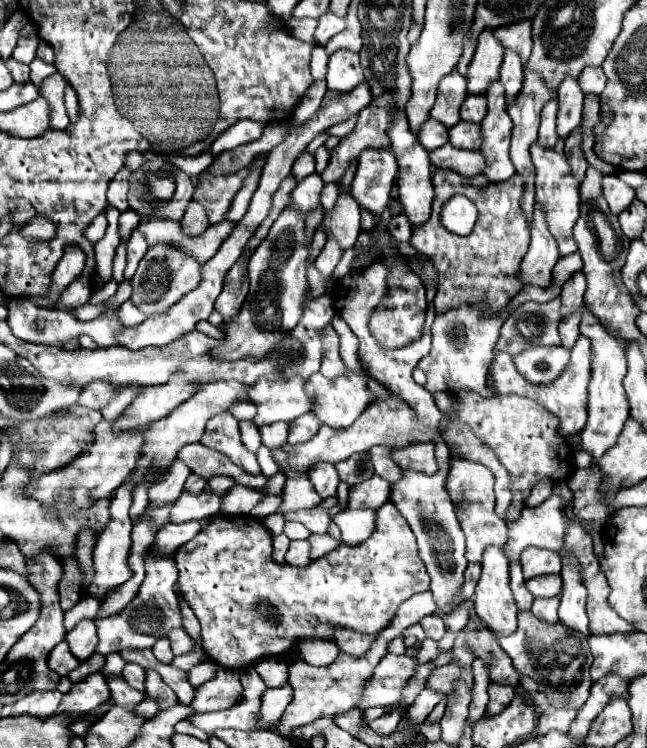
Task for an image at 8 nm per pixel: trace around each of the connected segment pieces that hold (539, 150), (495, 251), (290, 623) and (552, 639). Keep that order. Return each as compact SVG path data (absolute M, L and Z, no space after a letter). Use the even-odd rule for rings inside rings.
M532 144L532 162L536 166L536 202L542 206L546 224L550 234L556 238L560 256L574 254L578 250L576 240L572 236L572 228L580 218L580 196L578 196L578 180L574 180L570 166L566 164L566 156L558 148L542 148L540 144Z
M436 170L432 182L436 186L432 216L424 226L412 230L410 244L438 268L438 294L434 298L436 312L446 312L462 302L486 302L494 310L504 308L520 290L520 280L508 276L518 272L530 242L530 230L520 208L524 192L522 178L514 174L510 180L494 184L486 182L482 176L464 180L464 176L458 176L456 172ZM456 194L464 194L478 208L478 220L470 236L456 236L440 222L442 206Z
M388 502L376 514L376 530L364 544L340 544L330 554L308 564L306 568L292 568L288 564L278 566L272 560L272 536L260 520L246 516L244 522L242 516L216 516L194 540L186 542L176 554L182 594L202 624L204 652L220 666L240 670L262 660L262 656L278 656L288 652L292 646L296 648L296 642L302 636L322 634L332 638L338 624L368 634L378 634L384 630L404 600L408 600L412 594L428 590L430 578L422 558L418 556L414 534L396 506Z
M522 612L518 620L518 630L510 636L498 636L498 642L502 644L502 650L512 658L512 666L520 674L542 684L540 690L546 694L550 706L574 710L580 710L584 706L592 686L588 674L592 656L586 636L580 636L580 632L566 630L566 626L562 626L560 622L542 624L532 616L532 612Z

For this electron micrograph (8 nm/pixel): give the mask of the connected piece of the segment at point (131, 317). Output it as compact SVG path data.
M126 300L126 302L118 308L118 320L120 320L124 326L138 326L142 320L146 320L146 316L142 316L142 312L140 312L130 300Z

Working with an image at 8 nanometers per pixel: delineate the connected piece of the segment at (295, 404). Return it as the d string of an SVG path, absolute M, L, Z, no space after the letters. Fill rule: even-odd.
M290 378L282 382L258 380L248 388L248 398L258 410L252 420L256 426L272 424L278 420L292 422L312 408L310 398L304 392L302 378Z

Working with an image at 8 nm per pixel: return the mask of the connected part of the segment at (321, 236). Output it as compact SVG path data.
M318 228L316 230L316 234L314 234L314 240L312 240L312 248L310 248L310 262L308 264L312 264L316 258L318 258L318 254L322 252L322 248L324 248L324 244L326 244L326 234L324 234L324 230L322 228Z

